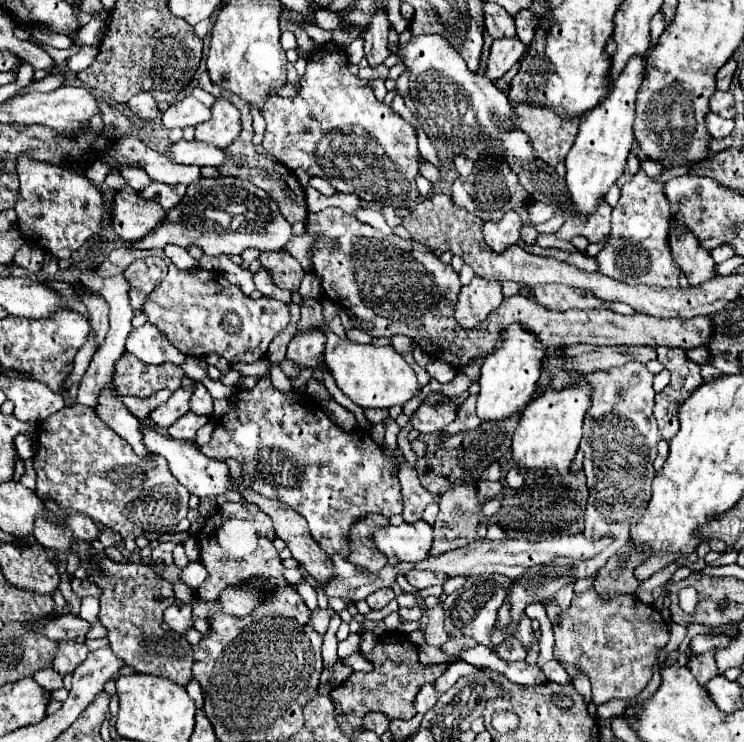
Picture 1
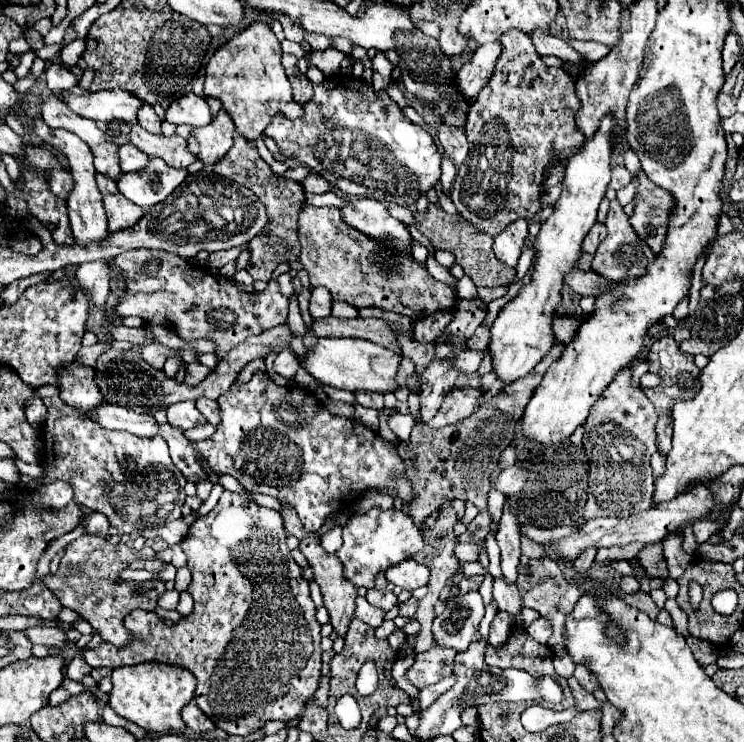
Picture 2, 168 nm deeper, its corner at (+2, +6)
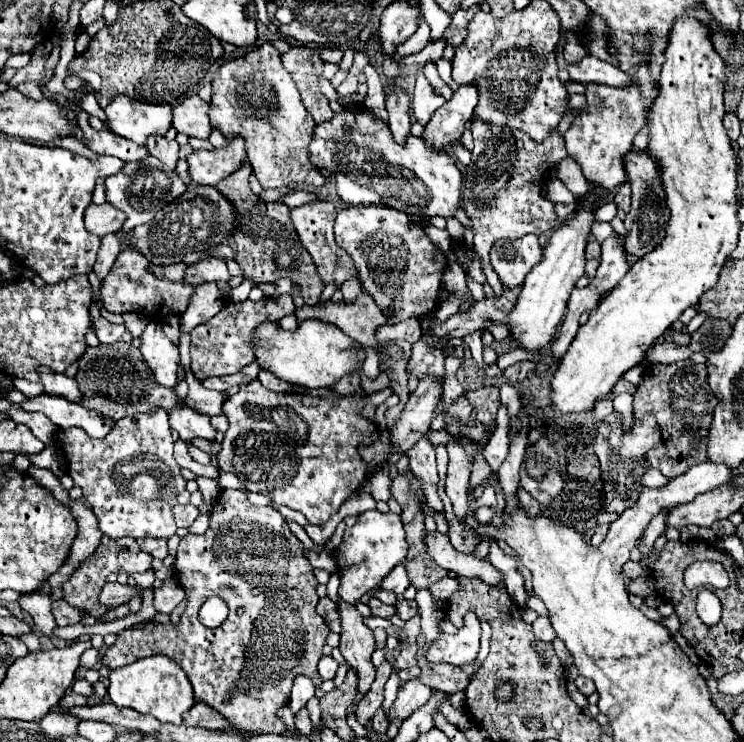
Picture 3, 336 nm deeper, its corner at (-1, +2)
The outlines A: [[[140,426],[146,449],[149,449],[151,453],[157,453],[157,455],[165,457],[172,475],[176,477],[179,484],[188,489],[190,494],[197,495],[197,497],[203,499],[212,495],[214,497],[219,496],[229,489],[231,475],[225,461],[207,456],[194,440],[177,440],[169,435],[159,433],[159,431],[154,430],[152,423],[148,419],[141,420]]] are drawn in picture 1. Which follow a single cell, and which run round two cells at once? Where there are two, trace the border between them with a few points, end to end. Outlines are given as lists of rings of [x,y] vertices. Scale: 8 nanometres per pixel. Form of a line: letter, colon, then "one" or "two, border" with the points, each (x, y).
A: one

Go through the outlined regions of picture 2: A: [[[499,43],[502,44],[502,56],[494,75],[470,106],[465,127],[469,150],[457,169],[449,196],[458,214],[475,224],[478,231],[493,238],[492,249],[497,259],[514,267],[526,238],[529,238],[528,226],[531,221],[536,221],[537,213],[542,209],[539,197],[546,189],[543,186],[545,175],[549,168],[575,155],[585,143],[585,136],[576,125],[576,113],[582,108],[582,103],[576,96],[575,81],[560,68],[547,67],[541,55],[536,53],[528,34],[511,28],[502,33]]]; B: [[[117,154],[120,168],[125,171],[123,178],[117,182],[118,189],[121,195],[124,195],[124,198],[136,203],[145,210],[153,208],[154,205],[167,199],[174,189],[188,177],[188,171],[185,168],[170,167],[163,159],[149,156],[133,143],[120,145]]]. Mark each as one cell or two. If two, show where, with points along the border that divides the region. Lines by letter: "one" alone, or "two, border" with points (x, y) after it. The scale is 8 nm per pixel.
A: two, border (530, 221), (526, 218), (516, 218), (493, 238)
B: two, border (151, 156), (143, 169), (125, 172)

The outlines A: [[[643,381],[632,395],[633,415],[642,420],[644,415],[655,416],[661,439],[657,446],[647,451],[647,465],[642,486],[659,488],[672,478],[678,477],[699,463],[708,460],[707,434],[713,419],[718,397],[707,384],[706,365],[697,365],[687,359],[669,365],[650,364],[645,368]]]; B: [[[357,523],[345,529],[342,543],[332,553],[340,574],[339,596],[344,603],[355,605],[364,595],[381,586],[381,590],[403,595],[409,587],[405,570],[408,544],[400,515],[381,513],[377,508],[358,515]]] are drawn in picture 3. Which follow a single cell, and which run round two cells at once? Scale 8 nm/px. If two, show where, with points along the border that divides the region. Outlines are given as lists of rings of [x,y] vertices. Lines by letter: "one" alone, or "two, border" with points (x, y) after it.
A: two, border (647, 467), (653, 466), (658, 468), (669, 479)
B: two, border (403, 564), (400, 563), (393, 566), (380, 581), (380, 585)

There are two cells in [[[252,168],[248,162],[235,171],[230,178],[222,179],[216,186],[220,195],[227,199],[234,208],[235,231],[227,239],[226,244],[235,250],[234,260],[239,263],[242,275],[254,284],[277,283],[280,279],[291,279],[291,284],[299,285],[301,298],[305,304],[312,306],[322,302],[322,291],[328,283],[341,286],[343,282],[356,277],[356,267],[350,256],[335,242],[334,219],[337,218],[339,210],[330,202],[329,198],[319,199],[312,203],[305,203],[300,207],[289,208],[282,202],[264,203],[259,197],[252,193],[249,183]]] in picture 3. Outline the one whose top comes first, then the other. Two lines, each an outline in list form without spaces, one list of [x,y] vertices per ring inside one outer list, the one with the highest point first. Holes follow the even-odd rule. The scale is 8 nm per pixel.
[[[248,162],[235,171],[230,178],[222,179],[216,186],[220,195],[227,199],[234,208],[235,231],[226,244],[235,250],[234,260],[239,263],[242,275],[254,284],[277,283],[280,279],[291,279],[291,284],[299,285],[301,298],[305,304],[312,306],[322,302],[323,280],[309,252],[300,243],[290,219],[290,208],[282,202],[264,203],[252,193],[249,183],[252,168]]]
[[[329,198],[319,199],[290,209],[292,226],[295,228],[303,248],[311,255],[313,264],[315,264],[318,275],[325,286],[333,282],[339,287],[351,277],[356,277],[356,267],[349,254],[335,242],[334,219],[337,218],[338,212],[339,210],[330,202]]]

